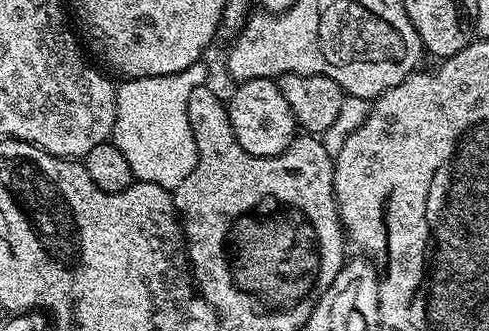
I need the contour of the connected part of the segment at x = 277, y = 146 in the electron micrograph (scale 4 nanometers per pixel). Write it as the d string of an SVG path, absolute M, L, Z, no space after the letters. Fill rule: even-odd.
M257 78L237 83L236 89L238 91L231 96L230 102L228 98L228 109L230 127L234 129L240 148L261 158L271 158L288 149L296 137L296 123L277 81L273 78Z

